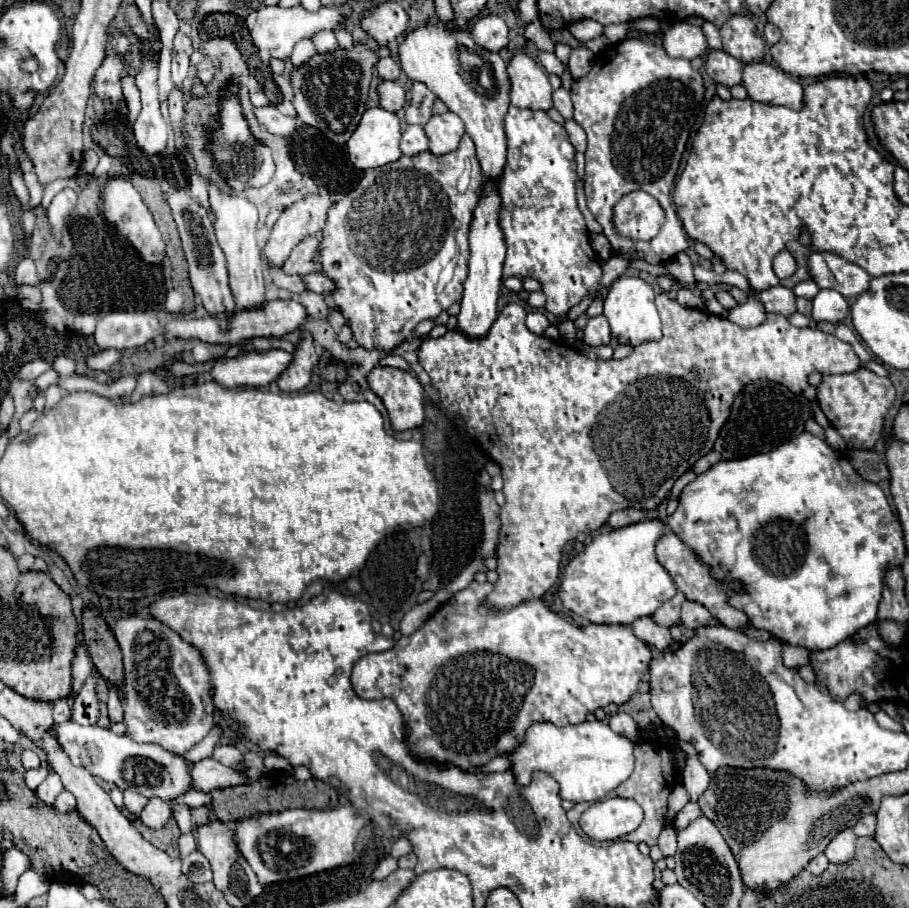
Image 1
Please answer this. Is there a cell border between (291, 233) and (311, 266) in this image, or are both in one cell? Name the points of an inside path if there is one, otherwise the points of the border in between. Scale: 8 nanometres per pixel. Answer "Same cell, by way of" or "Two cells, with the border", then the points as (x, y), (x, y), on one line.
Two cells, with the border (281, 267), (289, 259), (293, 248), (299, 242), (302, 242), (309, 236), (319, 236)

